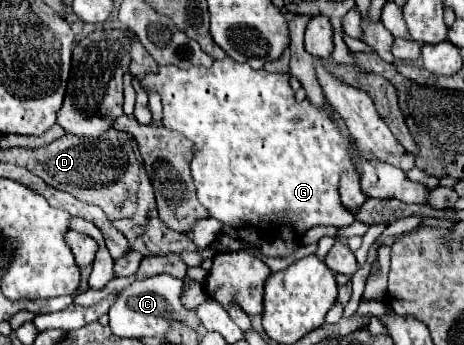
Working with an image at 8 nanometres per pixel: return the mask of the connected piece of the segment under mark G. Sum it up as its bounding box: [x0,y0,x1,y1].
[142,56,356,242]

